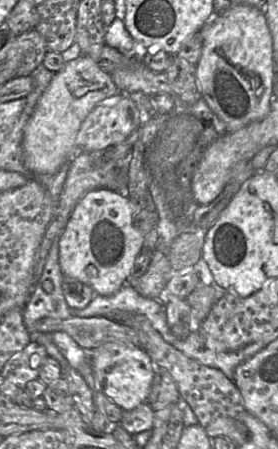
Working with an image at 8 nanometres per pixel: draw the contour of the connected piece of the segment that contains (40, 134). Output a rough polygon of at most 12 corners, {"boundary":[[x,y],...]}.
{"boundary":[[88,56],[65,62],[24,127],[30,175],[76,154],[87,114],[119,90]]}

